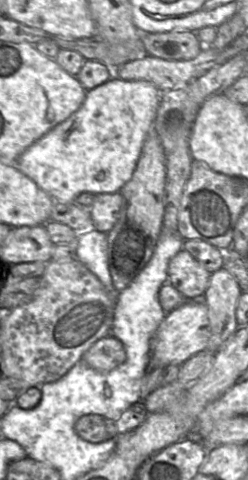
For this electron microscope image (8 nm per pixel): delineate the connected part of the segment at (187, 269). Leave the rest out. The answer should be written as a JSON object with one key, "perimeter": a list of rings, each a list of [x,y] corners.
{"perimeter":[[[184,248],[169,261],[168,282],[187,300],[203,298],[210,275],[211,273]]]}

